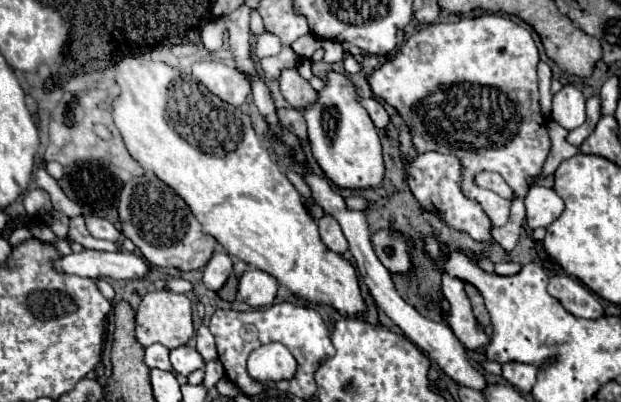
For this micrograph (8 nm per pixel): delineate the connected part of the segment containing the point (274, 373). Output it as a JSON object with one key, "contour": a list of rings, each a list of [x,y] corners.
{"contour":[[[270,343],[254,349],[248,359],[248,373],[256,381],[280,381],[292,377],[292,357],[284,345]]]}

